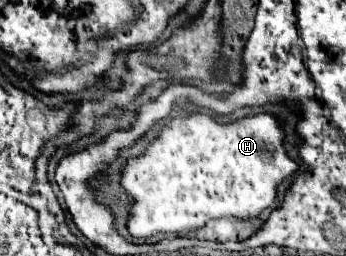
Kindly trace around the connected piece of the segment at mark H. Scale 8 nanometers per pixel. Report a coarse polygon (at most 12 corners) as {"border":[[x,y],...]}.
{"border":[[175,117],[125,163],[129,233],[257,217],[297,171],[279,121]]}

